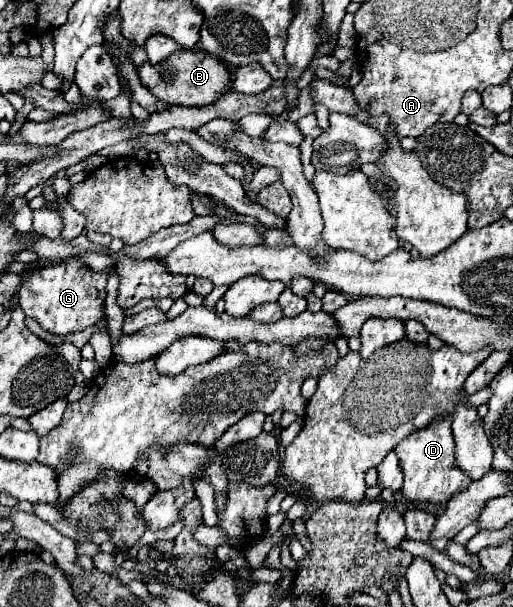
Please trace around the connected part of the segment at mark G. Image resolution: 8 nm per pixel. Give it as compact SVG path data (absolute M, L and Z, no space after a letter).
M78 259L50 265L40 271L32 271L32 275L22 283L18 305L22 307L24 315L34 317L42 325L42 329L54 335L78 333L96 325L106 315L104 301L107 279L107 274L92 271Z

